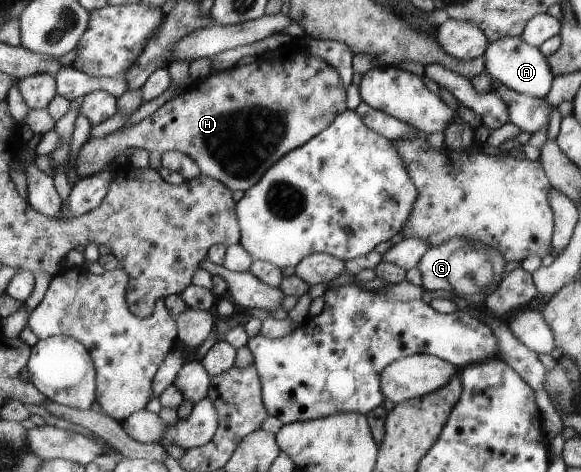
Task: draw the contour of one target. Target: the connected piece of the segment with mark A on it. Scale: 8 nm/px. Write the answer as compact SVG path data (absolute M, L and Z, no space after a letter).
M506 36L489 42L489 47L481 56L486 73L508 89L533 98L543 98L550 91L554 75L545 56L538 48L526 45L520 36Z

